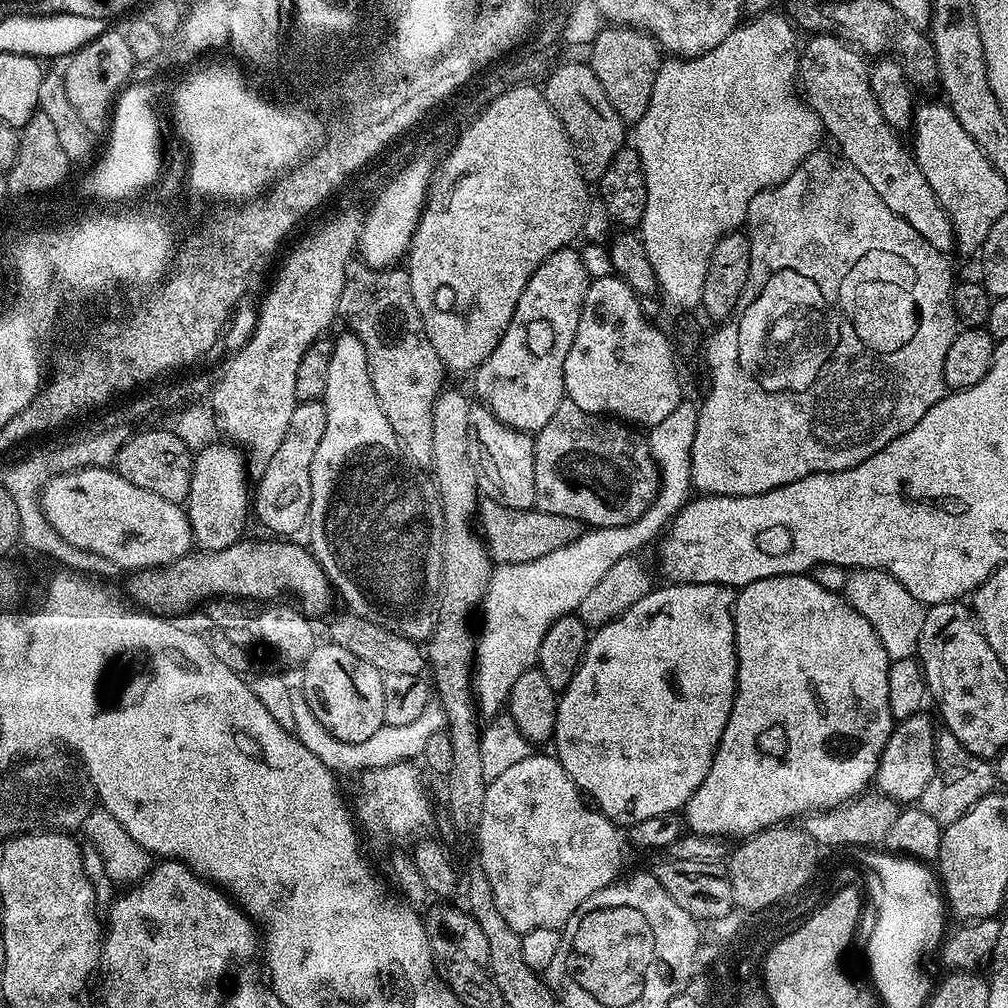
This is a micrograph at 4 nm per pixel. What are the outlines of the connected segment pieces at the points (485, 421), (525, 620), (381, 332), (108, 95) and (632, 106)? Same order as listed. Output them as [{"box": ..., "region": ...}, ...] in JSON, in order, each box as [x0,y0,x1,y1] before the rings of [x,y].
[{"box":[469,406,536,508],"region":[[[472,406],[469,410],[469,428],[471,432],[478,432],[478,438],[488,454],[494,460],[494,466],[498,462],[496,480],[498,484],[487,484],[482,488],[483,495],[487,499],[498,502],[503,508],[530,508],[536,502],[536,487],[534,486],[534,458],[536,450],[531,435],[518,432],[514,428],[506,428],[497,420],[489,408]]]},{"box":[474,402,697,718],"region":[[[681,402],[668,417],[662,418],[662,422],[658,422],[647,433],[648,449],[653,462],[656,463],[656,470],[660,473],[660,487],[656,490],[654,502],[648,507],[646,514],[642,514],[642,518],[626,526],[585,531],[584,535],[579,536],[574,542],[562,546],[562,550],[554,550],[554,554],[546,554],[546,558],[521,564],[502,564],[493,571],[488,583],[488,592],[482,601],[484,625],[481,628],[479,625],[478,628],[474,657],[474,699],[483,715],[485,712],[488,718],[495,717],[507,705],[508,695],[512,693],[512,687],[518,682],[518,678],[536,664],[538,646],[546,630],[550,630],[552,623],[558,618],[575,613],[579,609],[582,598],[590,594],[590,589],[600,581],[602,574],[606,574],[606,570],[610,570],[610,566],[614,566],[614,562],[618,562],[618,558],[626,558],[644,550],[640,548],[646,547],[652,539],[655,541],[671,524],[672,519],[680,513],[680,509],[688,503],[690,493],[693,491],[690,478],[690,450],[694,446],[697,411],[695,403]]]},{"box":[338,262,446,469],"region":[[[363,262],[349,264],[338,316],[348,323],[347,331],[357,336],[366,350],[378,406],[382,406],[382,414],[386,414],[386,422],[390,422],[405,457],[417,469],[431,469],[434,404],[445,387],[446,369],[424,332],[407,271],[400,266],[372,268]]]},{"box":[62,30,134,134],"region":[[[107,30],[96,40],[76,51],[67,63],[68,69],[63,69],[62,75],[66,94],[69,95],[70,102],[74,102],[74,110],[78,110],[78,118],[82,118],[82,122],[86,122],[86,126],[94,134],[100,134],[100,131],[103,133],[109,123],[114,101],[121,89],[129,83],[128,75],[134,67],[130,42],[126,42],[123,31]]]},{"box":[590,26,662,122],"region":[[[604,26],[590,45],[590,51],[592,69],[598,82],[602,82],[602,90],[606,90],[606,98],[610,98],[610,106],[626,122],[640,120],[646,114],[646,106],[650,106],[650,94],[654,94],[654,78],[662,63],[660,45],[637,28]]]}]

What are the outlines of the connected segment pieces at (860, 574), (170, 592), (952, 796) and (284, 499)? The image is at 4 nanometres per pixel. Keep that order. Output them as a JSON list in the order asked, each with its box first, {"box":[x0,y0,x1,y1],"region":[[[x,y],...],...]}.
[{"box":[842,568,926,661],"region":[[[862,568],[848,573],[848,581],[842,593],[845,600],[874,626],[874,634],[882,642],[889,661],[913,658],[916,656],[918,638],[922,634],[922,622],[926,606],[902,582],[898,582],[889,572],[881,568]]]},{"box":[128,538,330,614],"region":[[[280,538],[268,539],[272,540],[264,540],[256,545],[244,540],[226,550],[186,555],[163,568],[133,571],[129,575],[132,577],[128,580],[128,592],[137,600],[135,603],[141,609],[153,614],[184,612],[195,604],[203,605],[213,598],[272,602],[283,597],[280,596],[283,592],[296,596],[292,598],[305,613],[326,611],[330,585],[311,551],[307,547],[299,548],[292,544],[296,542],[285,542]]]},{"box":[918,730,997,826],"region":[[[947,730],[941,731],[936,738],[936,773],[926,786],[926,790],[920,796],[918,806],[934,818],[941,826],[947,826],[958,822],[974,802],[978,802],[982,797],[993,791],[997,783],[996,773],[993,765],[989,761],[983,760],[980,756],[970,754],[954,734]]]},{"box":[254,400,326,538],"region":[[[306,400],[297,403],[294,410],[294,418],[290,418],[290,426],[286,426],[286,438],[282,438],[282,443],[278,445],[278,450],[274,453],[274,458],[270,458],[270,466],[266,466],[266,474],[258,477],[254,484],[254,516],[260,519],[260,524],[264,528],[269,528],[269,533],[275,534],[280,538],[292,538],[295,532],[303,533],[305,531],[308,515],[310,514],[310,466],[314,463],[314,453],[318,451],[318,445],[322,443],[322,434],[326,434],[326,410],[323,403],[318,400]]]}]

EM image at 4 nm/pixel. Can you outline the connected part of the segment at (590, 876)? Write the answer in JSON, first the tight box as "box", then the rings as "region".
{"box":[474,754,622,934],"region":[[[531,754],[488,782],[486,802],[482,802],[482,822],[474,833],[480,847],[478,863],[490,882],[494,902],[502,910],[502,918],[521,934],[539,928],[563,929],[586,898],[615,884],[621,875],[620,836],[622,840],[621,829],[586,803],[580,789],[552,754]]]}

